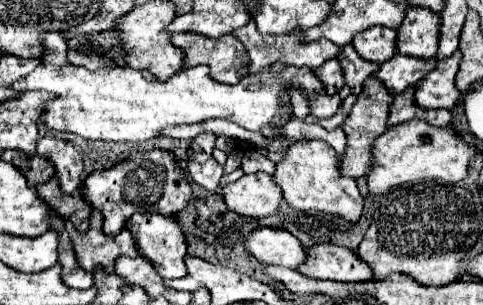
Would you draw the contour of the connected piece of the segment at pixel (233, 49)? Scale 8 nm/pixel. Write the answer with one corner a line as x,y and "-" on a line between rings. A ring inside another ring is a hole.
176,32
170,36
172,46
184,52
182,70
206,64
210,78
222,84
236,84
238,68
246,66
246,50
234,40
234,36
204,38
192,32

